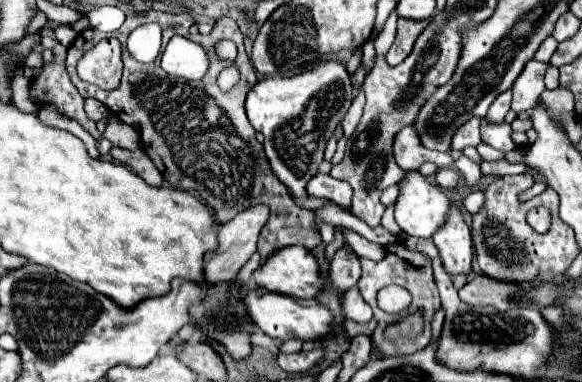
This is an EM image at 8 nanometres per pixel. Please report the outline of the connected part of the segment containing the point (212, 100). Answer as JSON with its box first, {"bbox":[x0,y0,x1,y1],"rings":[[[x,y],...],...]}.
{"bbox":[67,19,321,257],"rings":[[[223,19],[223,27],[219,31],[219,39],[229,39],[237,43],[237,67],[241,69],[241,81],[233,91],[223,93],[215,79],[217,73],[227,67],[231,61],[219,61],[219,69],[209,69],[209,73],[203,77],[203,81],[187,83],[183,79],[175,79],[167,75],[159,59],[153,63],[139,63],[135,61],[125,41],[129,33],[115,31],[111,37],[117,37],[123,45],[123,77],[121,85],[115,91],[99,89],[91,83],[85,83],[77,75],[77,61],[103,39],[105,35],[97,29],[87,29],[77,35],[73,45],[67,51],[67,71],[73,81],[73,85],[79,89],[81,97],[95,97],[101,103],[109,107],[113,115],[117,115],[123,123],[139,123],[141,125],[141,141],[143,149],[151,157],[151,161],[157,165],[157,169],[163,173],[165,181],[181,191],[189,191],[201,201],[205,201],[217,215],[219,223],[229,223],[239,211],[251,207],[251,205],[267,205],[269,207],[269,221],[265,223],[261,231],[259,241],[259,253],[261,257],[269,257],[277,249],[285,245],[303,245],[307,249],[313,249],[321,243],[321,235],[313,231],[313,211],[307,211],[299,207],[289,191],[275,179],[271,173],[271,167],[267,163],[267,157],[263,153],[263,145],[255,139],[255,129],[251,127],[247,115],[245,115],[245,95],[247,91],[257,83],[255,67],[251,65],[243,35],[239,29],[233,27],[229,19]]]}

